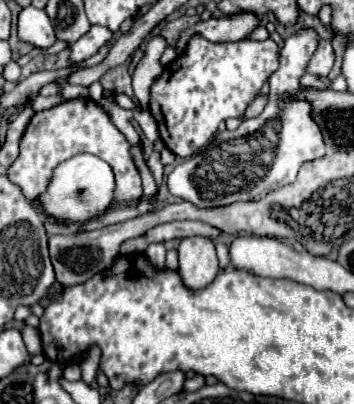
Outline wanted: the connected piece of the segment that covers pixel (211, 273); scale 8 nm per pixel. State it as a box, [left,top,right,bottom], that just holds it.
[178,237,218,289]

